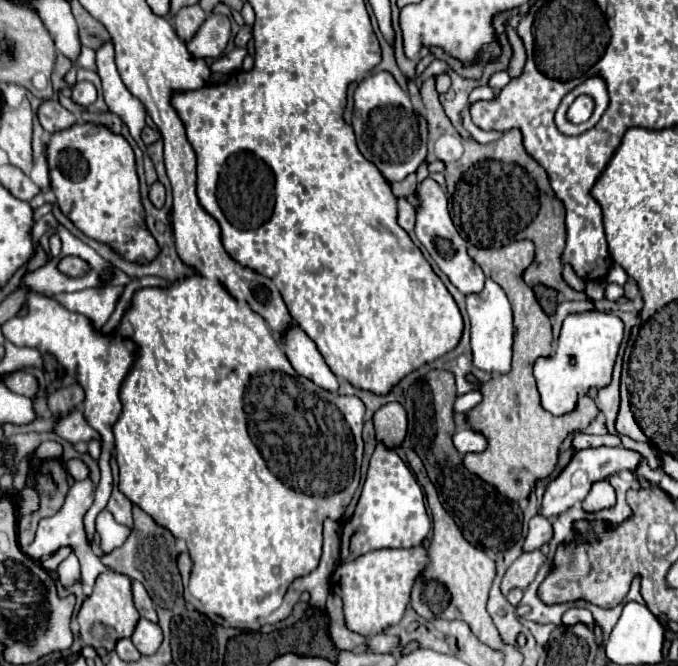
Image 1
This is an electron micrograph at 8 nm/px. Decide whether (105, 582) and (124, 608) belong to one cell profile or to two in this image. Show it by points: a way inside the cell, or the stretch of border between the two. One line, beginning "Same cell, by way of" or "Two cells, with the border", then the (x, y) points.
Same cell, by way of (116, 596)

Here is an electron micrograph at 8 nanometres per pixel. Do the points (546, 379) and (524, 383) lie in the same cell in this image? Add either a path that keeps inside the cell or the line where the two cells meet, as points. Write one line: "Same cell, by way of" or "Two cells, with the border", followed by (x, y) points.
Two cells, with the border (555, 341), (554, 353), (551, 356), (536, 360), (533, 373), (544, 410), (551, 412), (554, 416), (562, 416)

